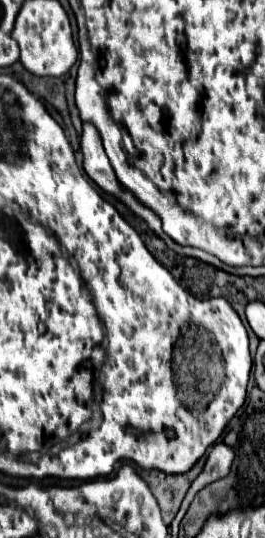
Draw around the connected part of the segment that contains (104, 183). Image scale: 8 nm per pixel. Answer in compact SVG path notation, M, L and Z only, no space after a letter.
M83 125L83 135L81 135L81 149L83 149L83 169L85 173L107 193L113 193L117 199L121 199L137 217L145 219L149 223L149 229L155 231L163 241L171 241L171 237L167 237L163 233L161 221L157 217L157 213L151 213L151 209L143 207L141 201L137 201L137 197L133 193L127 193L127 189L123 189L123 185L119 185L119 179L115 177L115 171L111 169L111 163L107 161L107 153L103 153L103 145L99 141L99 133L95 133L93 125Z

